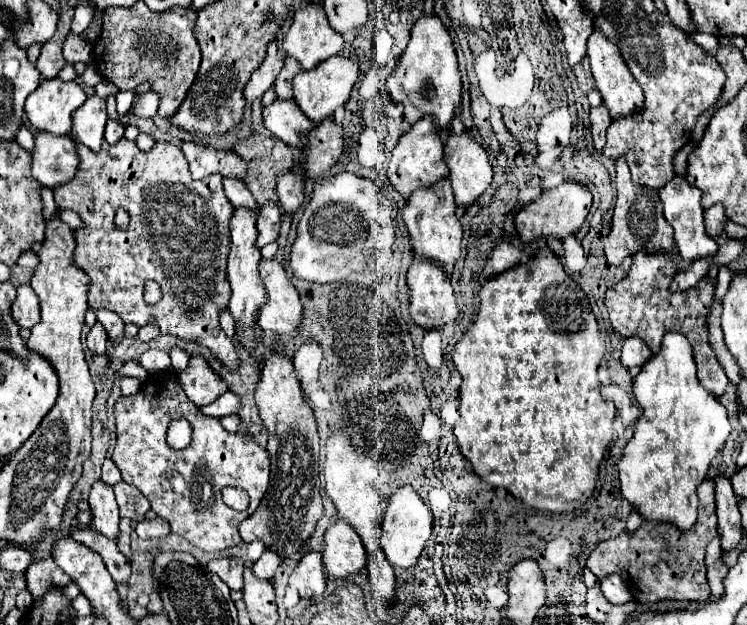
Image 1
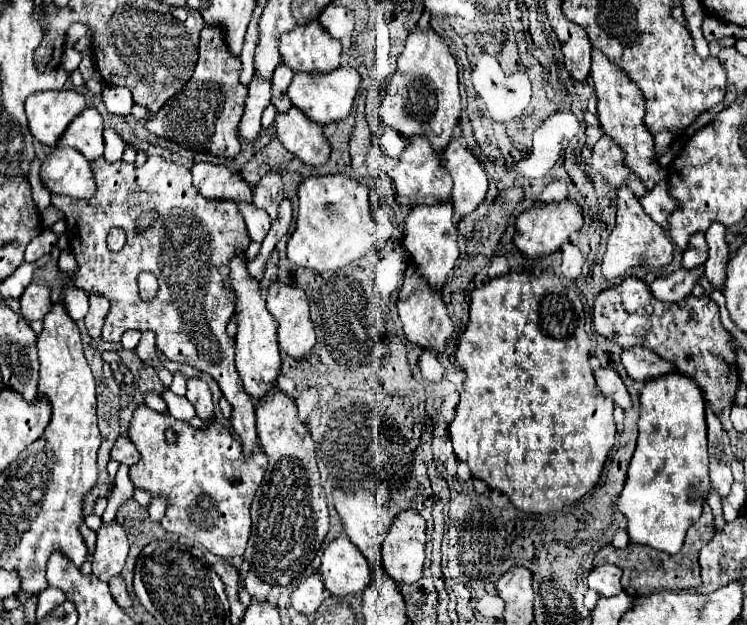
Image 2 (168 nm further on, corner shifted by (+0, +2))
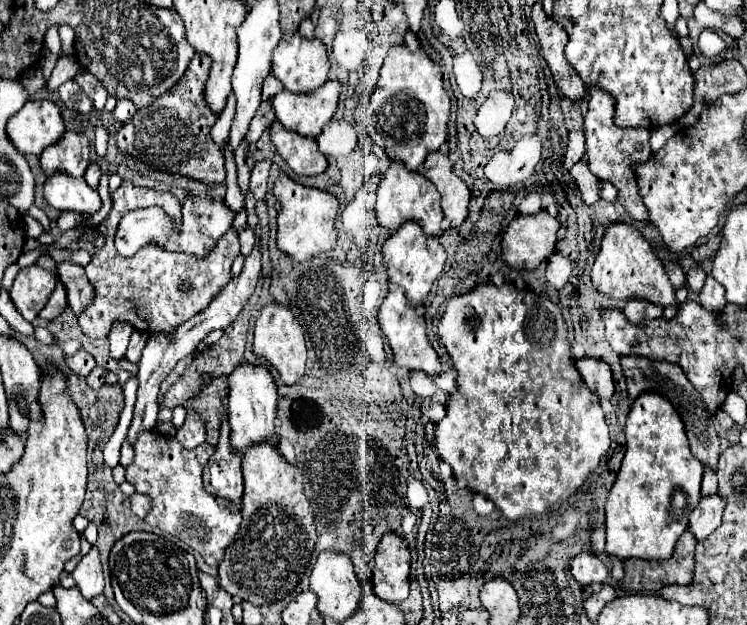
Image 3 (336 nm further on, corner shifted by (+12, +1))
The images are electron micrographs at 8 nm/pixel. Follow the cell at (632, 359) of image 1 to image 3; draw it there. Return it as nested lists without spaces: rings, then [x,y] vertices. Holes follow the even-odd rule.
[[[628,356],[628,358],[622,358],[622,372],[624,372],[626,384],[628,384],[628,396],[632,400],[644,392],[652,392],[652,394],[660,394],[662,398],[666,398],[674,404],[674,408],[678,410],[678,414],[686,426],[686,436],[690,440],[692,454],[702,464],[708,464],[710,468],[716,470],[716,462],[718,462],[718,454],[720,454],[720,442],[718,442],[718,434],[714,428],[714,416],[706,410],[706,404],[704,404],[700,392],[690,384],[684,370],[672,362],[658,362],[658,360],[650,360],[650,358]]]

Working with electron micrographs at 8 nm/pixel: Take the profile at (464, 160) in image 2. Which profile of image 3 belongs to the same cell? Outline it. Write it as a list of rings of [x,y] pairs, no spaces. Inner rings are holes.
[[[442,152],[428,154],[424,166],[420,168],[420,174],[424,174],[436,186],[436,190],[440,192],[442,210],[444,210],[446,220],[450,222],[450,228],[458,228],[468,214],[470,190],[454,174],[448,156],[442,154]]]

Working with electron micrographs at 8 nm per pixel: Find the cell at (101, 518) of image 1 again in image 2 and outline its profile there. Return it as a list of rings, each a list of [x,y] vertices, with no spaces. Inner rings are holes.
[[[112,521],[108,525],[102,523],[96,533],[98,541],[92,559],[92,573],[102,581],[110,581],[110,577],[122,571],[130,543],[124,533],[124,527],[118,521]]]

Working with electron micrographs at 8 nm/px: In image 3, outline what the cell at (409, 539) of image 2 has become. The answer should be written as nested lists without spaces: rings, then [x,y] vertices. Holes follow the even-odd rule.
[[[384,534],[374,556],[376,568],[370,576],[374,594],[390,604],[398,604],[408,598],[408,572],[410,550],[404,538],[398,534]]]

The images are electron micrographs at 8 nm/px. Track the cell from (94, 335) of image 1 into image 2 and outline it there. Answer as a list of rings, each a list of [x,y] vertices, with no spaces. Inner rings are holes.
[[[88,297],[88,299],[90,299],[90,311],[88,311],[86,319],[84,319],[86,331],[88,331],[88,335],[92,339],[100,339],[104,319],[108,315],[110,305],[108,305],[108,299],[104,299],[104,297]]]

